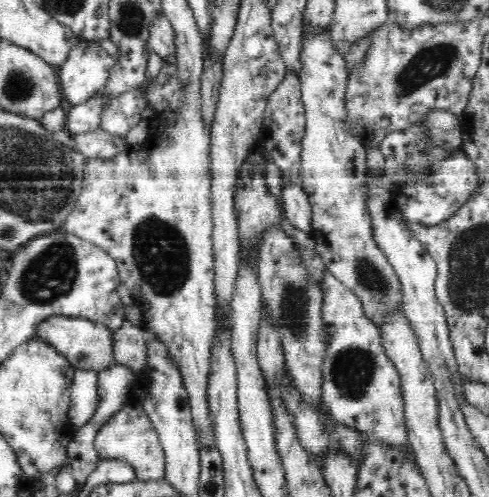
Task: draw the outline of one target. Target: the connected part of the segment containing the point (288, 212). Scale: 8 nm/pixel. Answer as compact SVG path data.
M282 181L282 204L285 217L294 228L302 232L311 233L312 211L308 195L299 184Z

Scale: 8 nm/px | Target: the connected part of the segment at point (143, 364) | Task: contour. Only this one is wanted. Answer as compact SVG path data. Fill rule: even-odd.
M126 320L122 326L113 331L113 355L115 362L124 364L136 376L147 371L147 343L149 342L148 332L142 326L132 325Z

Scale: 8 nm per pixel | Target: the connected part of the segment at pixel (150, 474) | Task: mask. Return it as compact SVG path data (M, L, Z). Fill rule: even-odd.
M131 400L106 420L102 429L97 433L94 447L100 460L124 460L134 468L138 480L162 480L165 478L166 455L164 455L162 445L159 444L158 433L151 427L147 414Z

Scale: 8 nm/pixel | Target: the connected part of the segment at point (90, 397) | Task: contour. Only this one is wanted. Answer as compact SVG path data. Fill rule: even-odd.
M75 369L70 392L70 427L80 429L94 416L99 405L98 402L100 402L100 397L98 397L98 371Z

